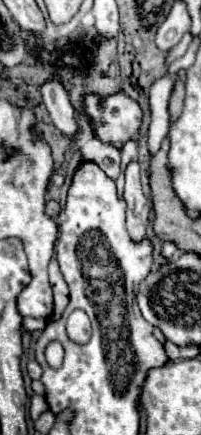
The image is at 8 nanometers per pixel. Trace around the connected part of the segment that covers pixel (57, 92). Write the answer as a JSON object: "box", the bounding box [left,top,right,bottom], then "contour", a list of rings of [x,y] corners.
{"box":[40,74,78,136],"contour":[[[54,74],[46,84],[40,88],[44,106],[50,114],[52,124],[64,134],[64,136],[76,136],[78,134],[78,120],[74,106],[70,104],[70,96],[66,88],[62,86],[62,80],[58,80],[58,74]]]}

